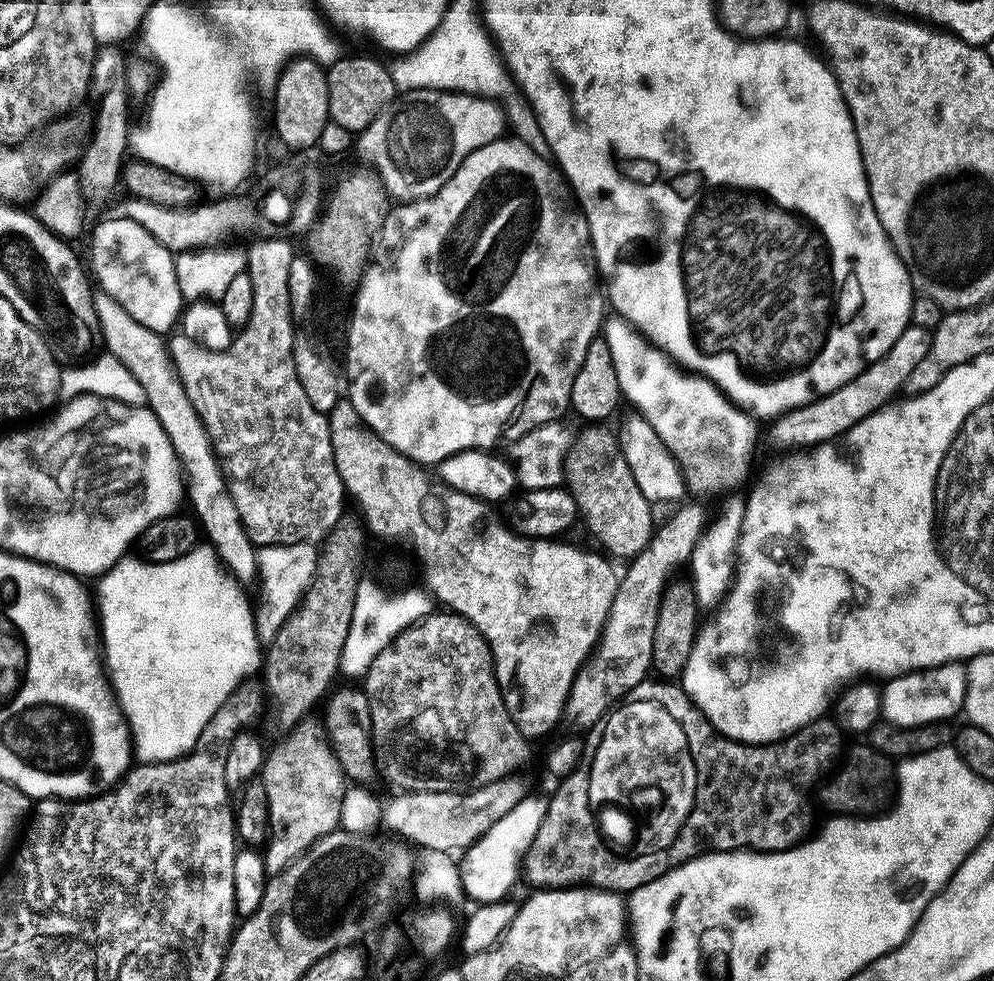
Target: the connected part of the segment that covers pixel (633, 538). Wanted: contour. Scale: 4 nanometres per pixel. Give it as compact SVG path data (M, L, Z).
M604 426L585 428L588 429L573 441L566 464L566 487L576 500L583 523L584 520L588 523L589 530L601 544L599 547L609 557L621 556L624 562L628 562L652 541L654 508L642 490L638 490L638 482L634 482L634 474L630 474L619 439L613 433L611 436Z

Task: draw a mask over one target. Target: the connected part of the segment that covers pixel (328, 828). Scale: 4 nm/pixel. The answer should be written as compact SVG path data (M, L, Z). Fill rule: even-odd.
M308 722L294 728L285 740L287 741L273 752L271 749L262 769L270 829L266 849L277 866L299 860L315 840L320 840L341 827L340 811L346 787L346 775L336 761L331 745Z

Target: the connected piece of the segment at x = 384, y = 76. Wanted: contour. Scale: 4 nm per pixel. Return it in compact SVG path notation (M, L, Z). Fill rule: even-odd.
M341 55L333 64L327 65L328 74L328 115L338 126L346 126L359 134L370 126L385 107L391 105L398 91L389 65L379 64L372 56Z

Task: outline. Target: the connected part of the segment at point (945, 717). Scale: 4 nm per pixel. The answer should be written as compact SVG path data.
M959 663L940 664L937 668L926 668L918 672L910 672L902 676L889 679L888 685L882 688L882 716L889 724L896 724L899 728L915 728L918 724L935 724L948 722L952 715L958 713L964 706L964 691L968 688L968 673Z

